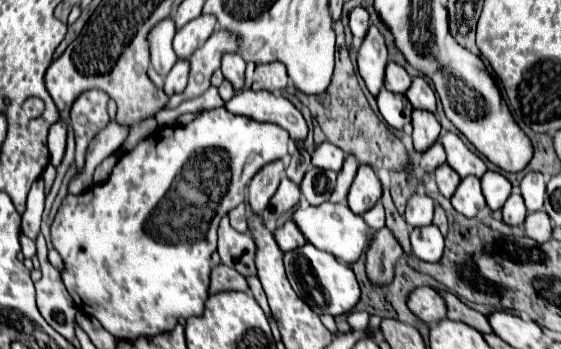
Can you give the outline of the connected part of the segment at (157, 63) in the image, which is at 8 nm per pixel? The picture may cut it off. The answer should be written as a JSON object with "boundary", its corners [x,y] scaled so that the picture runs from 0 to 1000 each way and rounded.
{"boundary":[[[292,54],[289,66],[282,66],[267,100],[267,169],[271,169],[271,192],[282,203],[282,215],[296,221],[299,203],[310,192],[310,181],[317,175],[307,140],[307,112],[310,112],[314,77],[303,54]]]}

